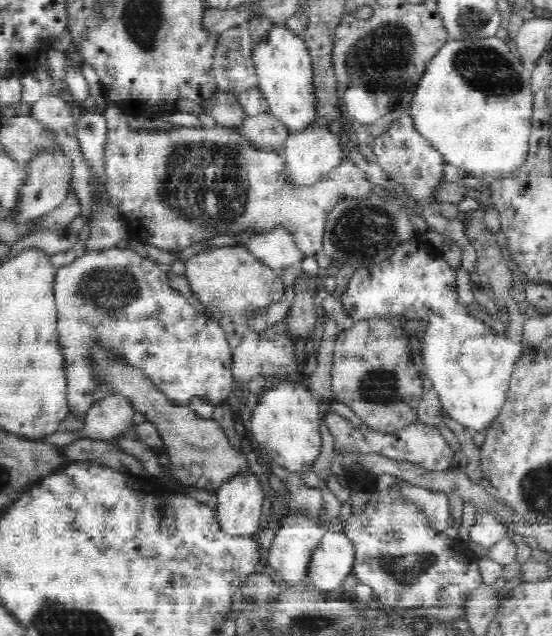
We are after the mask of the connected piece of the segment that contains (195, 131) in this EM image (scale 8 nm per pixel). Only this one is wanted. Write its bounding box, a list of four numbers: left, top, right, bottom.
[104,104,376,266]

